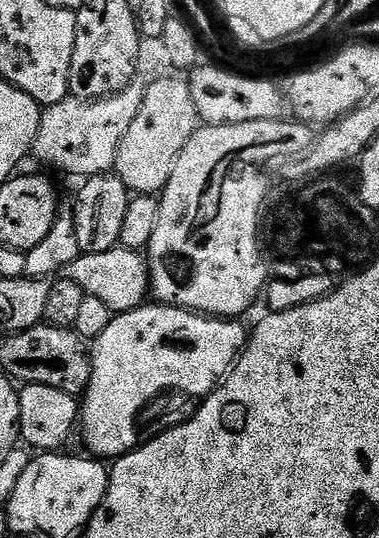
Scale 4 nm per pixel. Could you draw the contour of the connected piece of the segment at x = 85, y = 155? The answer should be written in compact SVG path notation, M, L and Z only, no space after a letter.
M134 78L121 92L101 100L81 100L70 94L63 102L48 105L41 113L39 134L33 143L32 155L69 176L104 176L117 166L119 142L143 106L146 81Z

